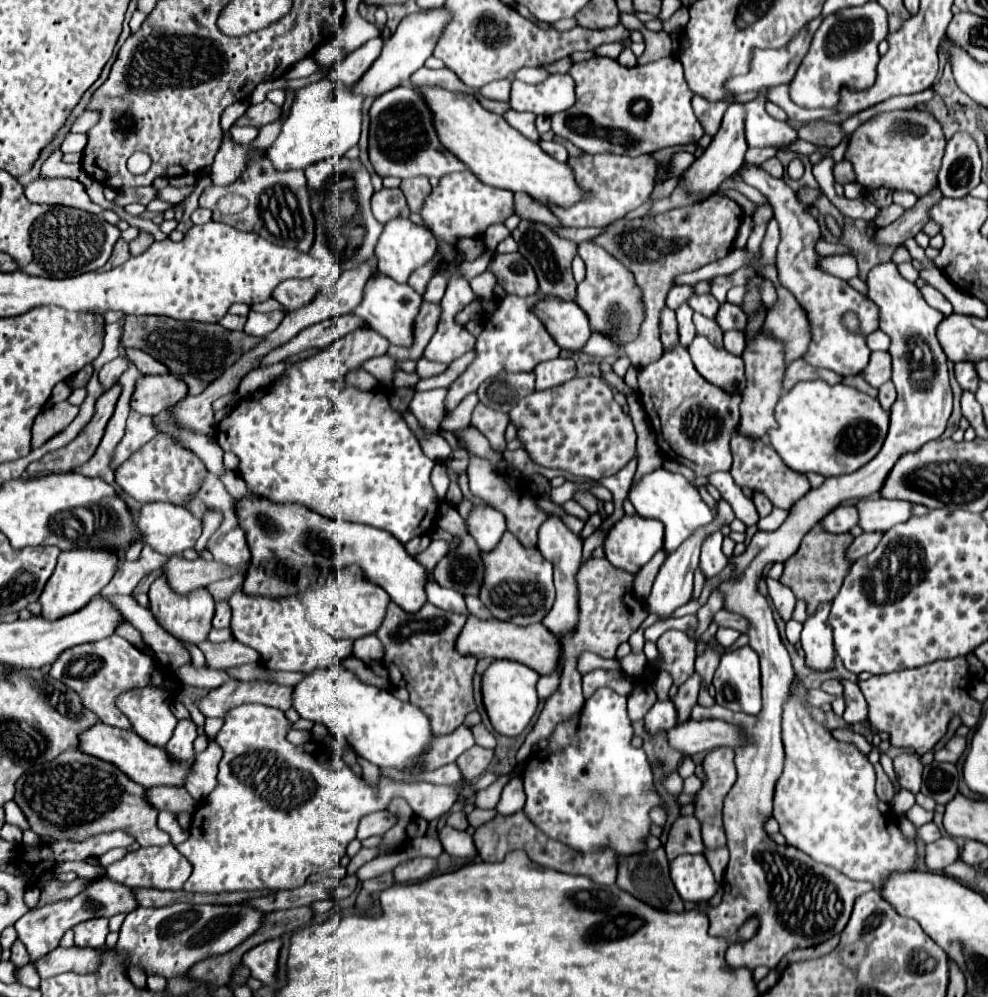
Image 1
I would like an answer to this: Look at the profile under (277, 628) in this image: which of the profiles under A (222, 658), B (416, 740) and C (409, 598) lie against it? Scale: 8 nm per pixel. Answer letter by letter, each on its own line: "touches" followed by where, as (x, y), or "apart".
A: touches (248, 646)
B: touches (323, 668)
C: touches (262, 595)

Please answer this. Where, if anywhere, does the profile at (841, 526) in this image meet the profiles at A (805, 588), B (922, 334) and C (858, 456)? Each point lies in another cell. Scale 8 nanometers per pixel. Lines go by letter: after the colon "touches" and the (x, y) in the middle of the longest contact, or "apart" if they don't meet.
A: touches (832, 532)
B: touches (835, 508)
C: apart

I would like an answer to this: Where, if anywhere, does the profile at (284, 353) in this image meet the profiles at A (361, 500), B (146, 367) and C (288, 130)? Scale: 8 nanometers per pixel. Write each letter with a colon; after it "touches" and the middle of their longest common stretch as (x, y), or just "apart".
A: touches (341, 338)
B: apart
C: apart

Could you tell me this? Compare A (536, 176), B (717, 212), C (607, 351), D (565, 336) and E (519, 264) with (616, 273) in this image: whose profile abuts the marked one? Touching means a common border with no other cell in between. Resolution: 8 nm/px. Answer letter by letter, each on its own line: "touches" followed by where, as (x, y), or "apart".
A: apart
B: touches (634, 282)
C: touches (609, 335)
D: touches (585, 313)
E: apart

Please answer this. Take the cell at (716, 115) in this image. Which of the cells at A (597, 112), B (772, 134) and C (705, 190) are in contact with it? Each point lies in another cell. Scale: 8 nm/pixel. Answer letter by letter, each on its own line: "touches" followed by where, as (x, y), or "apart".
A: touches (696, 115)
B: apart
C: touches (722, 119)

